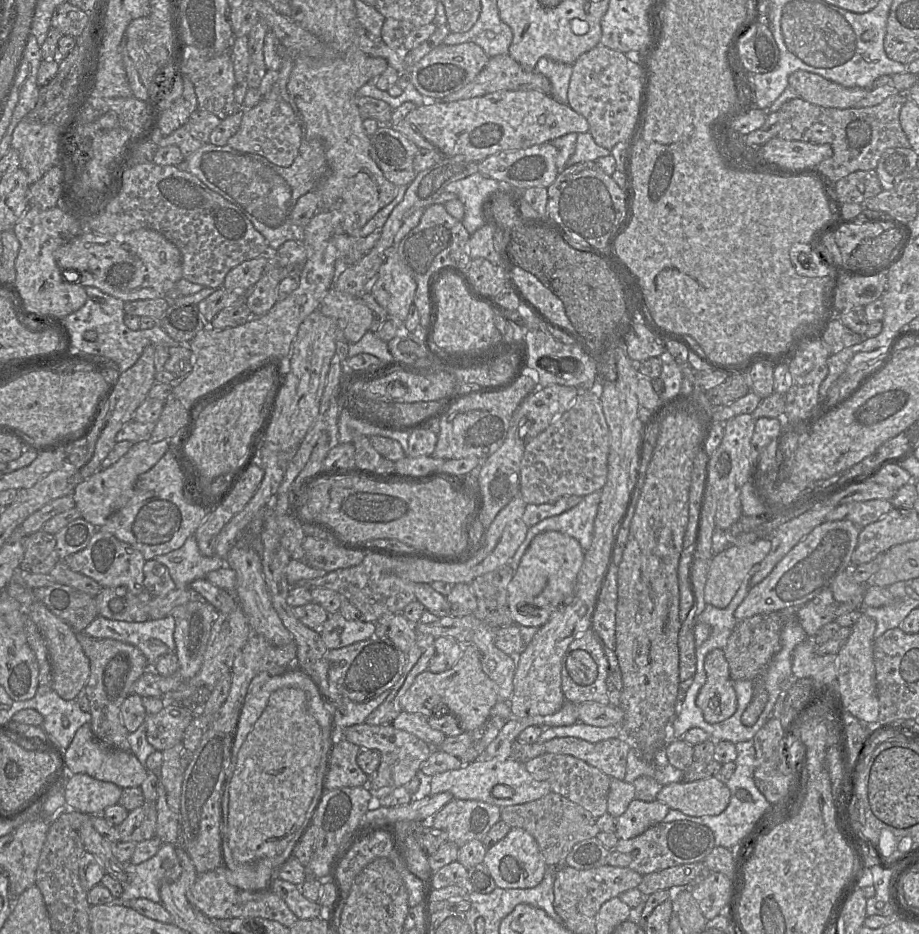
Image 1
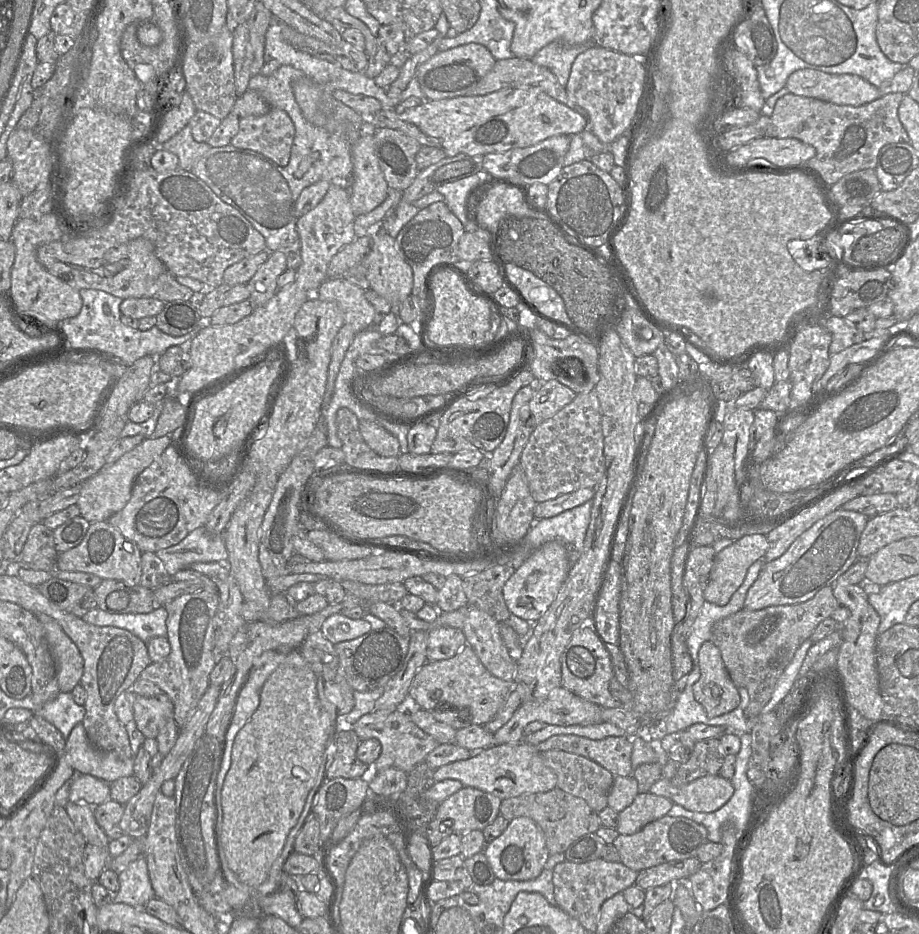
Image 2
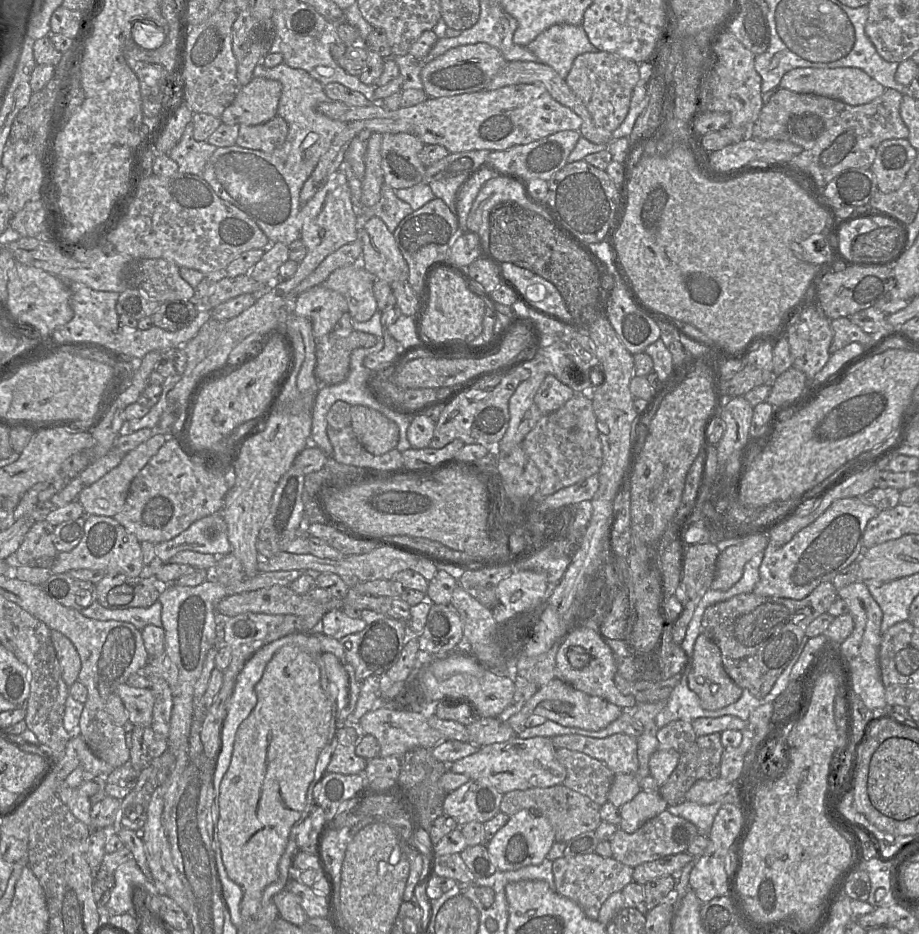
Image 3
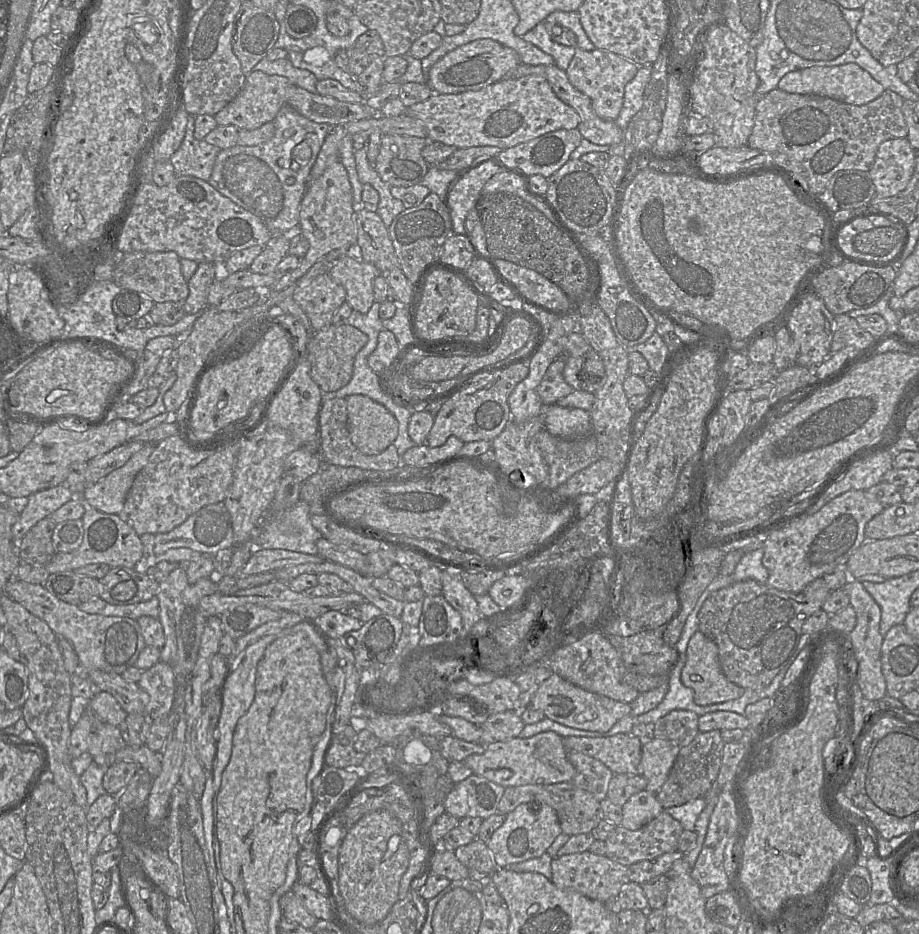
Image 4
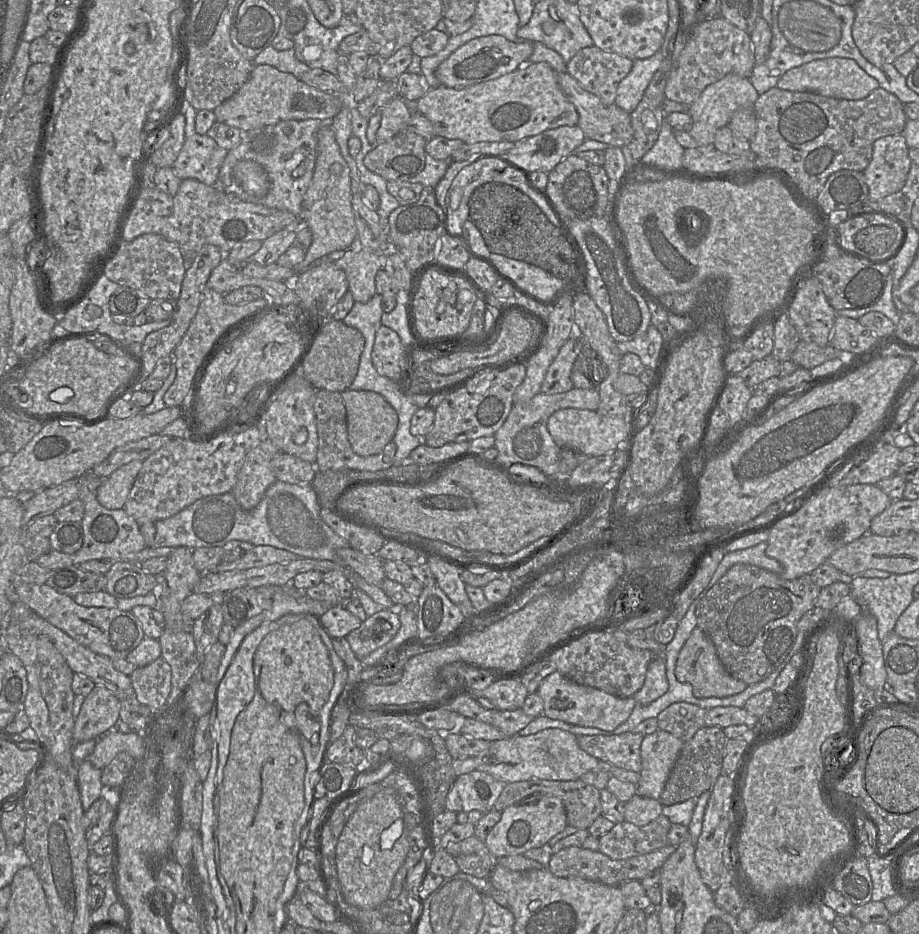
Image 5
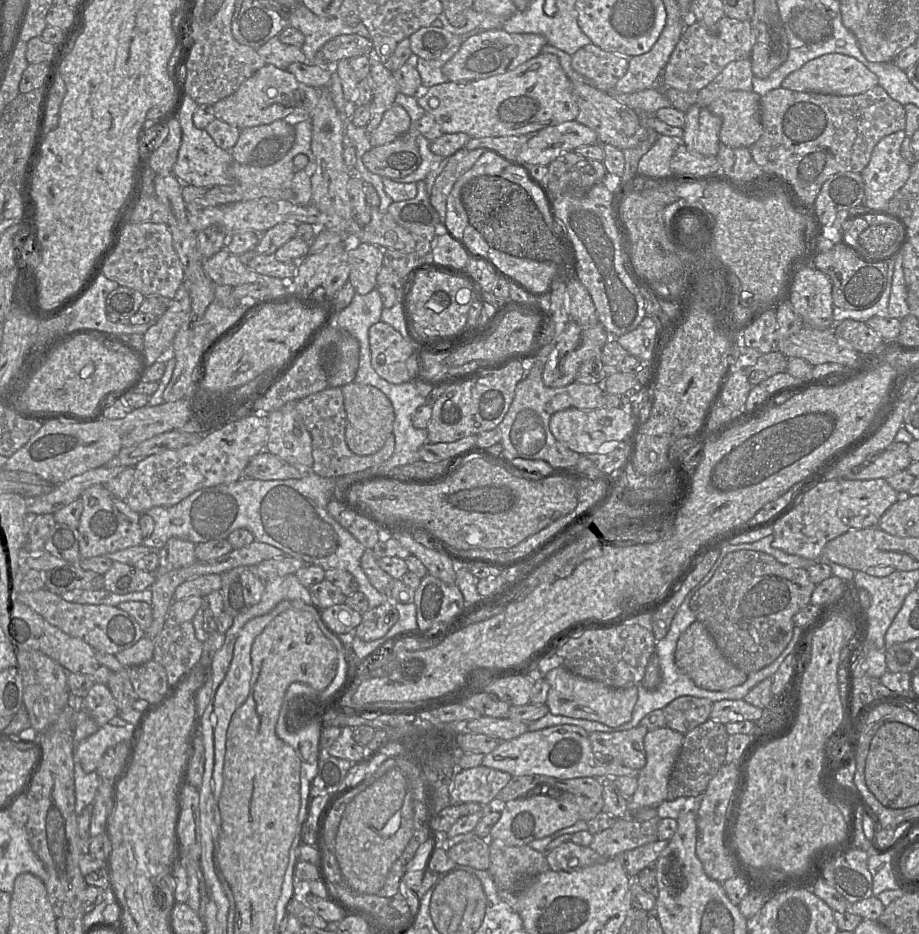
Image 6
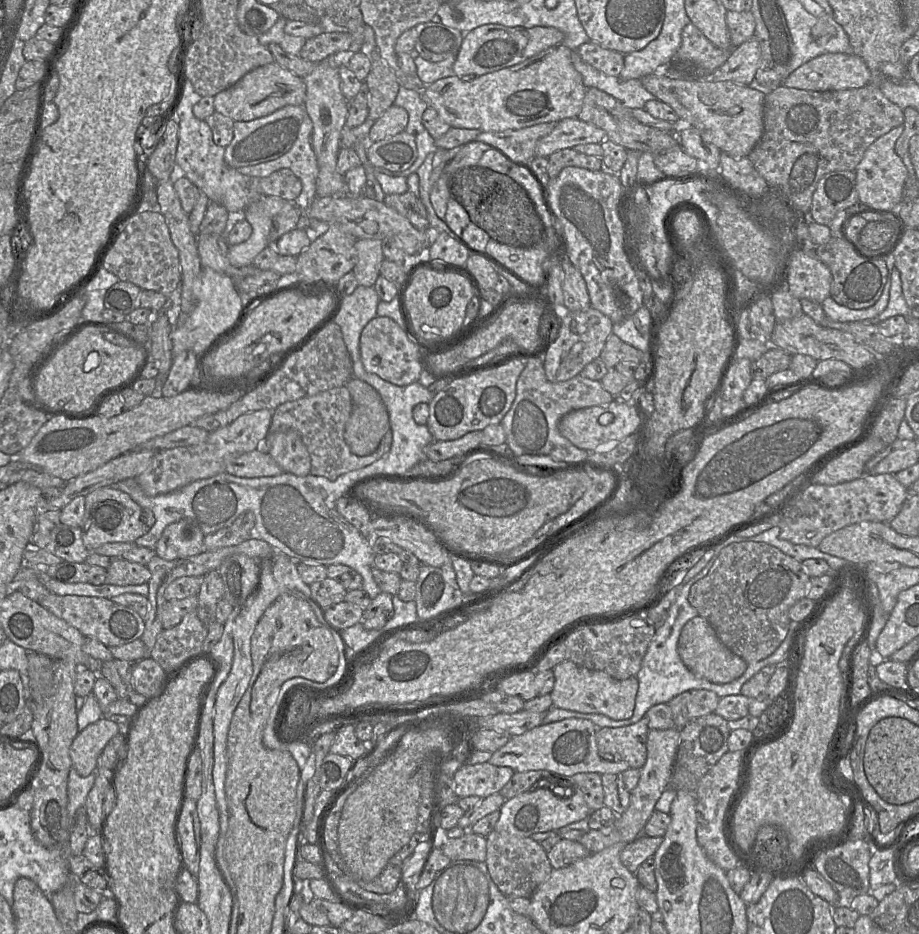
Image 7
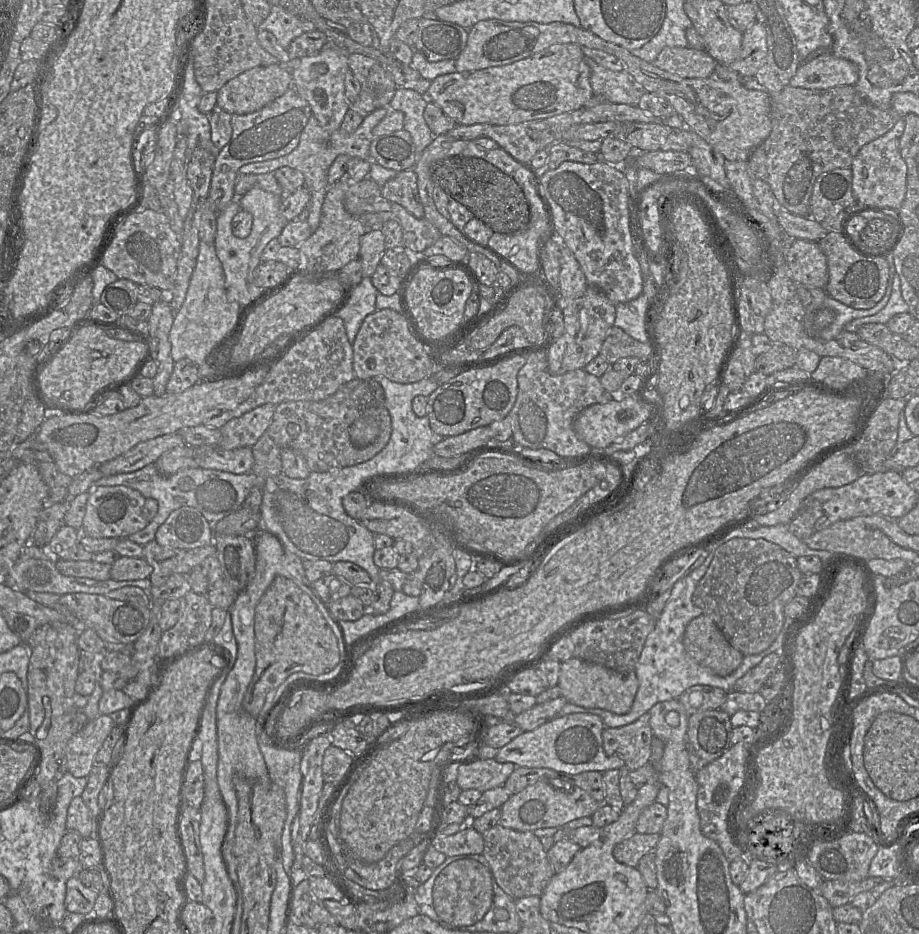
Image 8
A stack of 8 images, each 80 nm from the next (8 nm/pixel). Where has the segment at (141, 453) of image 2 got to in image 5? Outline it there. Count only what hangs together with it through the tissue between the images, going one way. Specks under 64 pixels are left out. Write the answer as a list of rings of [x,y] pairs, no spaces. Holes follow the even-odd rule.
[[[134,460],[102,479],[97,490],[98,502],[107,509],[123,509],[142,465],[143,461]]]

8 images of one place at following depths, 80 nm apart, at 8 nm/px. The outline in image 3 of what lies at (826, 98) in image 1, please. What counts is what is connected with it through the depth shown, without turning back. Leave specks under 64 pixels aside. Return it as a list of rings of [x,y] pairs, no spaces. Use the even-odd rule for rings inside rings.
[[[854,67],[794,68],[784,74],[779,87],[796,93],[825,96],[851,106],[867,104],[880,97],[886,89],[866,72]]]

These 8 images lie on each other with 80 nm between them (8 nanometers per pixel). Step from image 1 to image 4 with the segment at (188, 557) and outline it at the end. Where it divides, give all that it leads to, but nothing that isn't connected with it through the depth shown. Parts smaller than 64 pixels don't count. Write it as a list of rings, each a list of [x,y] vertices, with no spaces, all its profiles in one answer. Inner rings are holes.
[[[224,502],[204,506],[189,516],[181,525],[167,533],[155,534],[154,552],[163,554],[172,548],[190,548],[202,554],[216,554],[235,545],[232,519]]]

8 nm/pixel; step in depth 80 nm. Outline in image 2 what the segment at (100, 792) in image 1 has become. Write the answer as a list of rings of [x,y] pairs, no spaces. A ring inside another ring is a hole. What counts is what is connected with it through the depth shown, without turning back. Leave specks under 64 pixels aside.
[[[88,774],[75,775],[70,785],[69,801],[98,806],[111,799],[110,783]]]

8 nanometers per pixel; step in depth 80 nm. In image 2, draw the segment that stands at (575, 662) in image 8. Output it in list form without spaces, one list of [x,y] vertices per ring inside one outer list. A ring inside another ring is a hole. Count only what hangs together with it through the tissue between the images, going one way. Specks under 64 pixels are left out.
[[[561,685],[553,689],[543,701],[523,702],[513,713],[508,722],[494,734],[495,745],[517,743],[522,741],[524,728],[533,721],[541,721],[546,725],[588,726],[602,722],[601,712],[602,708],[600,706],[573,694]]]

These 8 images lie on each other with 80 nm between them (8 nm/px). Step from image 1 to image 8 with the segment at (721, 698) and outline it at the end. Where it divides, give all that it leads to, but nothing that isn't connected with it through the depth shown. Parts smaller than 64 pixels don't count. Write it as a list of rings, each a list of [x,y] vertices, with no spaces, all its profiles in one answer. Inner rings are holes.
[[[706,614],[688,623],[683,645],[686,653],[698,664],[721,677],[732,674],[744,658],[744,655],[727,641],[712,618]]]

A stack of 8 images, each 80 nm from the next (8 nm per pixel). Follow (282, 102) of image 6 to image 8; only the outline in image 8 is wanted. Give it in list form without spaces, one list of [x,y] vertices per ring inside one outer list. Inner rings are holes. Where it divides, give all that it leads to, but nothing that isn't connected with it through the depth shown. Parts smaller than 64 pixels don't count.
[[[280,64],[258,66],[229,80],[217,92],[217,107],[230,114],[262,109],[293,87],[290,70]]]

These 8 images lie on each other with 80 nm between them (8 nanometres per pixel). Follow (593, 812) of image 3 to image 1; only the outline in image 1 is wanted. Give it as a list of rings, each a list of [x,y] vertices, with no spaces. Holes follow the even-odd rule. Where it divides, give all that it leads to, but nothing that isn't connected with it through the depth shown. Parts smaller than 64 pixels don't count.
[[[553,791],[531,802],[502,807],[501,820],[511,828],[527,831],[537,842],[547,866],[565,865],[565,858],[577,843],[594,838],[600,832],[590,812]]]

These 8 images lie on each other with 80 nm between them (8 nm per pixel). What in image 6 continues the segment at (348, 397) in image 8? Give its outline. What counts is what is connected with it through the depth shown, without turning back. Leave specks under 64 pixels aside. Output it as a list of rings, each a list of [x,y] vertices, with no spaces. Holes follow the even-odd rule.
[[[328,387],[296,401],[296,410],[312,438],[313,465],[311,472],[320,477],[337,478],[361,472],[384,463],[393,455],[395,449],[393,433],[389,435],[384,446],[375,454],[358,456],[349,449],[345,440],[347,416],[340,387]]]

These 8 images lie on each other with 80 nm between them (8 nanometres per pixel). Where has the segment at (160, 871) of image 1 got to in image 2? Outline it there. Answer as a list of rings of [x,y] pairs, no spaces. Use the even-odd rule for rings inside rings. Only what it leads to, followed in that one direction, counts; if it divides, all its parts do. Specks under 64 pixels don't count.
[[[144,857],[131,862],[120,871],[118,881],[120,887],[114,894],[113,903],[125,903],[135,908],[143,908],[149,900],[156,897]]]

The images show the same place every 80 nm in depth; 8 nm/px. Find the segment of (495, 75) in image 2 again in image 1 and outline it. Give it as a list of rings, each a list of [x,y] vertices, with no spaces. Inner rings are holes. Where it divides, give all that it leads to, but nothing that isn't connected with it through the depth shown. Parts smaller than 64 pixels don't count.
[[[505,54],[490,57],[470,83],[436,101],[453,102],[506,90],[539,90],[550,95],[551,89],[551,82],[545,75],[537,70],[525,70]]]

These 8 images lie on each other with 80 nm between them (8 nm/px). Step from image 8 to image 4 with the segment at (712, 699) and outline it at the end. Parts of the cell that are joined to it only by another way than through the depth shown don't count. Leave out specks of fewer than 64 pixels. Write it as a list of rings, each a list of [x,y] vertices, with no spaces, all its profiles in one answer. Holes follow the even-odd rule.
[[[673,710],[654,724],[654,737],[676,742],[680,747],[688,745],[700,732],[699,715],[687,710]]]

